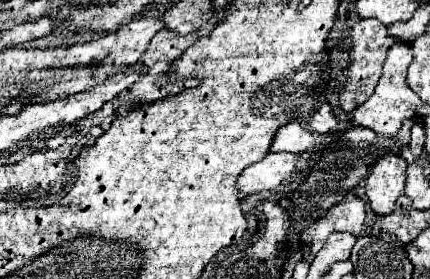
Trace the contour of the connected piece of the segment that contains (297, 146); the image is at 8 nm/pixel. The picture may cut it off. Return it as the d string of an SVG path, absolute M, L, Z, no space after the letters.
M289 122L287 126L279 128L275 134L275 140L271 144L271 152L293 152L301 154L315 146L313 134L305 130L299 122Z

